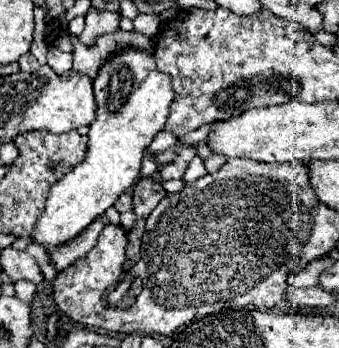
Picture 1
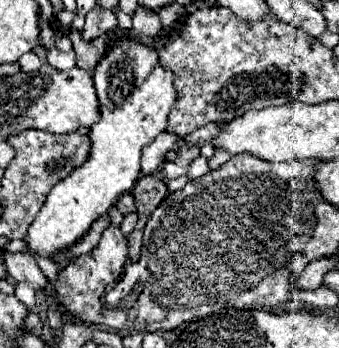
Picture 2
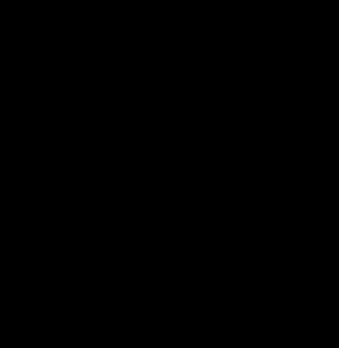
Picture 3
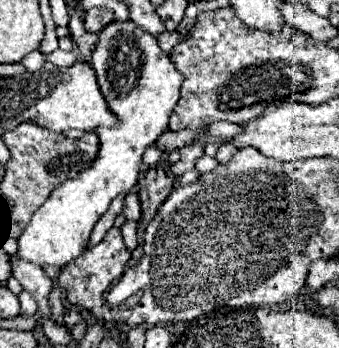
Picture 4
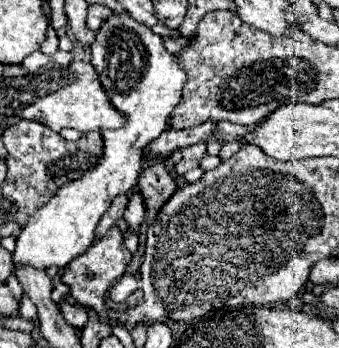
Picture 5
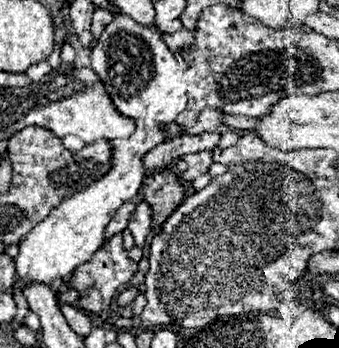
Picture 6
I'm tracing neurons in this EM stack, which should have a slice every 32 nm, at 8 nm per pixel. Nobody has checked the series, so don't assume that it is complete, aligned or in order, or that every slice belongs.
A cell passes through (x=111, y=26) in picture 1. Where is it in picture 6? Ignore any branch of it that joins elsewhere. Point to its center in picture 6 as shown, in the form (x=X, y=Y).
(x=100, y=18)

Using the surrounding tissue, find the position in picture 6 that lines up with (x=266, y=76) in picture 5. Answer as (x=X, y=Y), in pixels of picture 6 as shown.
(x=263, y=68)

